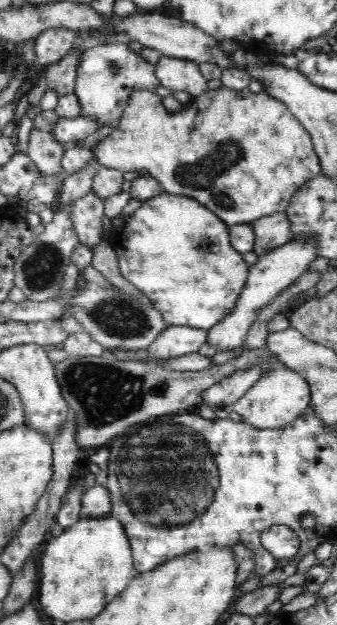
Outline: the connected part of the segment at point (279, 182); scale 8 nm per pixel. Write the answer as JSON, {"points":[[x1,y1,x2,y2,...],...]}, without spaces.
{"points":[[224,86,215,90,206,89,200,97,191,97,187,104,183,105,180,112,169,112,162,104,162,96,145,89,137,89,132,92,129,99,128,107,125,109,121,120,115,130,113,130,107,138,94,145,93,155,97,159,99,165,104,165,110,169,117,169,122,173,128,171,142,171,146,169,150,175,154,176,160,184,164,192,172,195,183,195,191,197,205,205,210,211,213,211,226,225,238,225,238,223,252,223,261,217,272,215,272,213,286,211,290,203,293,193,304,185,305,181,316,177,321,172,320,158,314,149,311,135,306,128,290,113,289,107,282,101,274,99,265,89,252,93,248,87,242,90,231,90]]}

